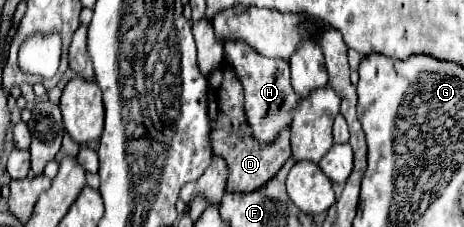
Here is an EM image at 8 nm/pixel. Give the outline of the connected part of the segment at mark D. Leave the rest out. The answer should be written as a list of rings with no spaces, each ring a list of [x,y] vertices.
[[[221,64],[221,70],[217,70],[211,76],[211,82],[209,82],[209,120],[211,120],[211,152],[221,156],[229,166],[227,192],[251,192],[259,188],[263,182],[271,180],[279,172],[279,168],[285,164],[285,160],[291,156],[287,128],[283,128],[283,132],[279,134],[279,138],[275,138],[273,144],[263,146],[251,140],[251,132],[247,130],[245,118],[243,118],[243,90],[239,90],[239,82],[235,82],[235,74],[231,74],[231,70],[227,70],[227,66],[223,64]]]

